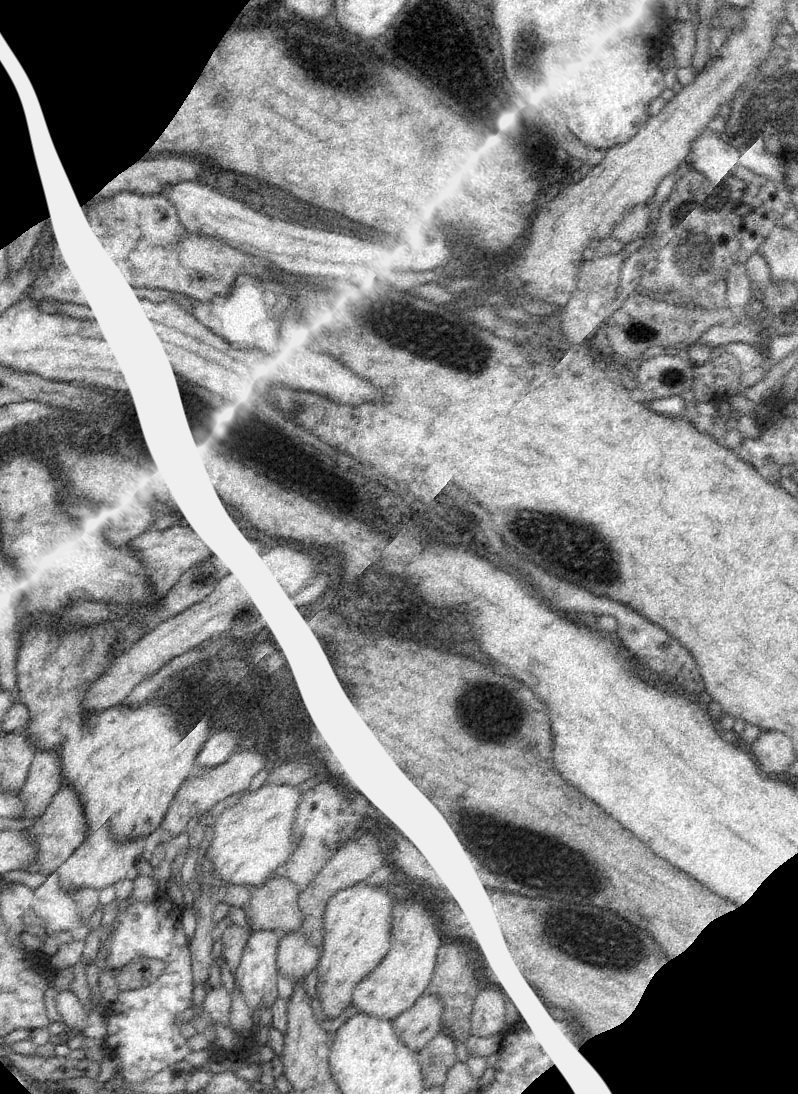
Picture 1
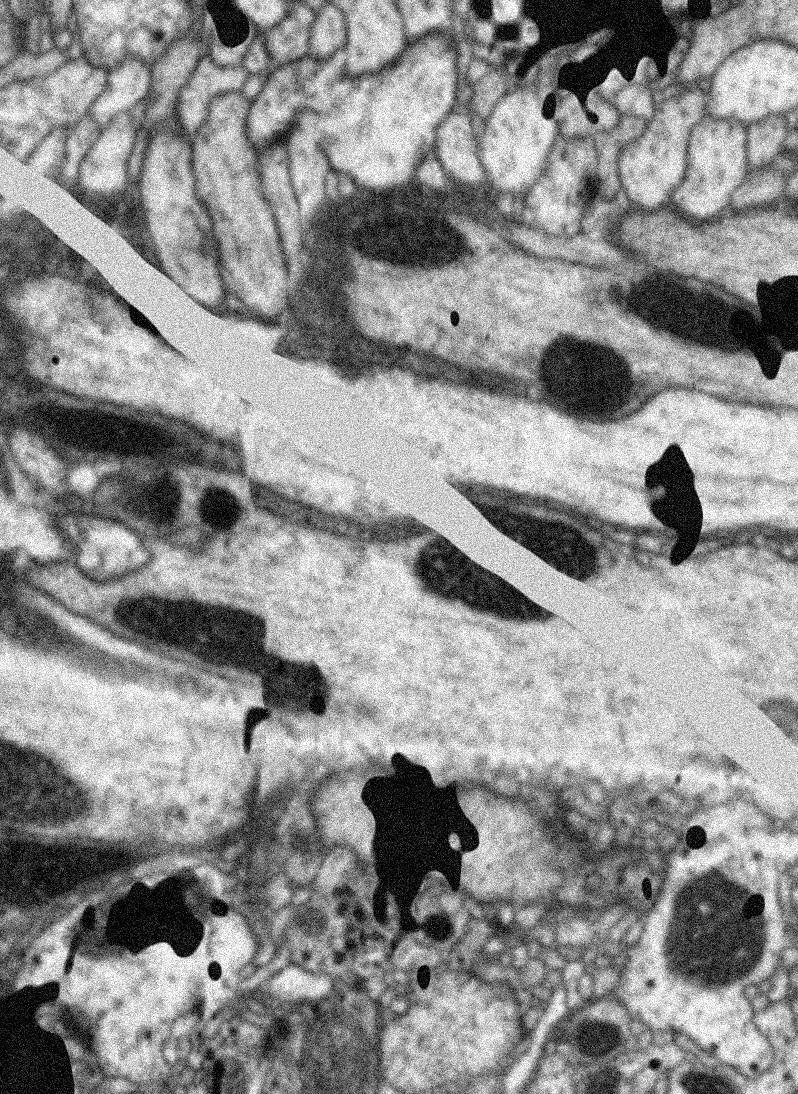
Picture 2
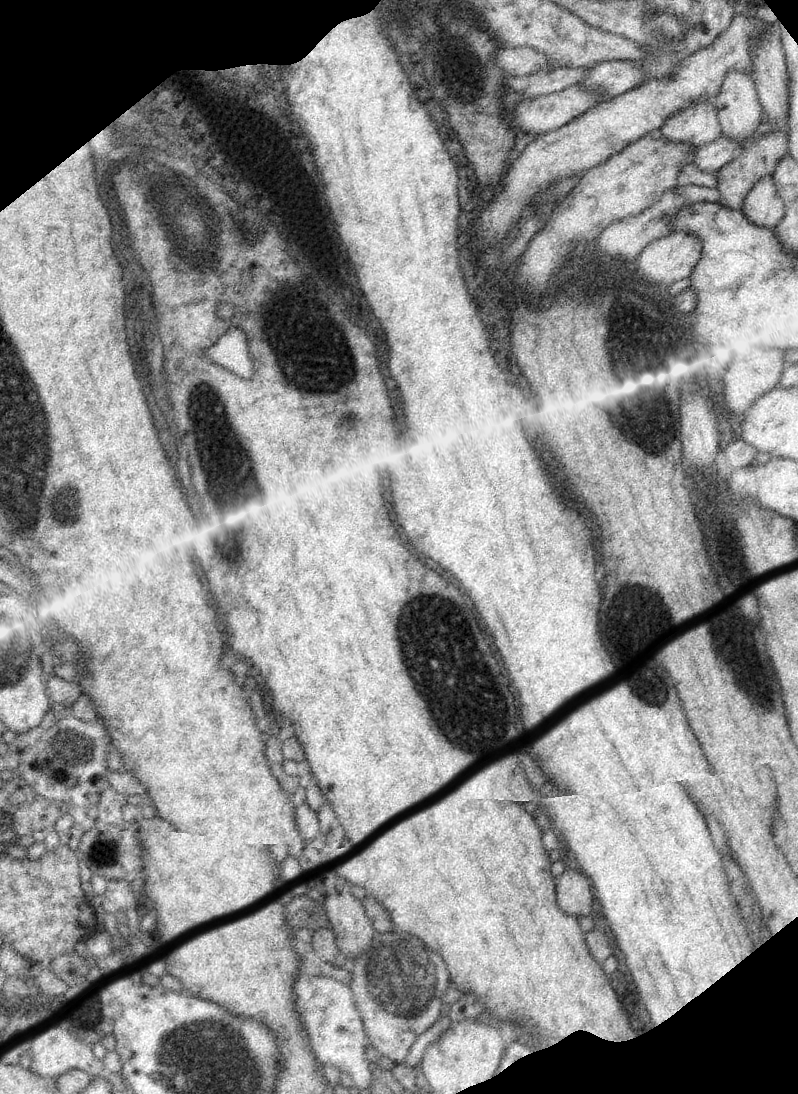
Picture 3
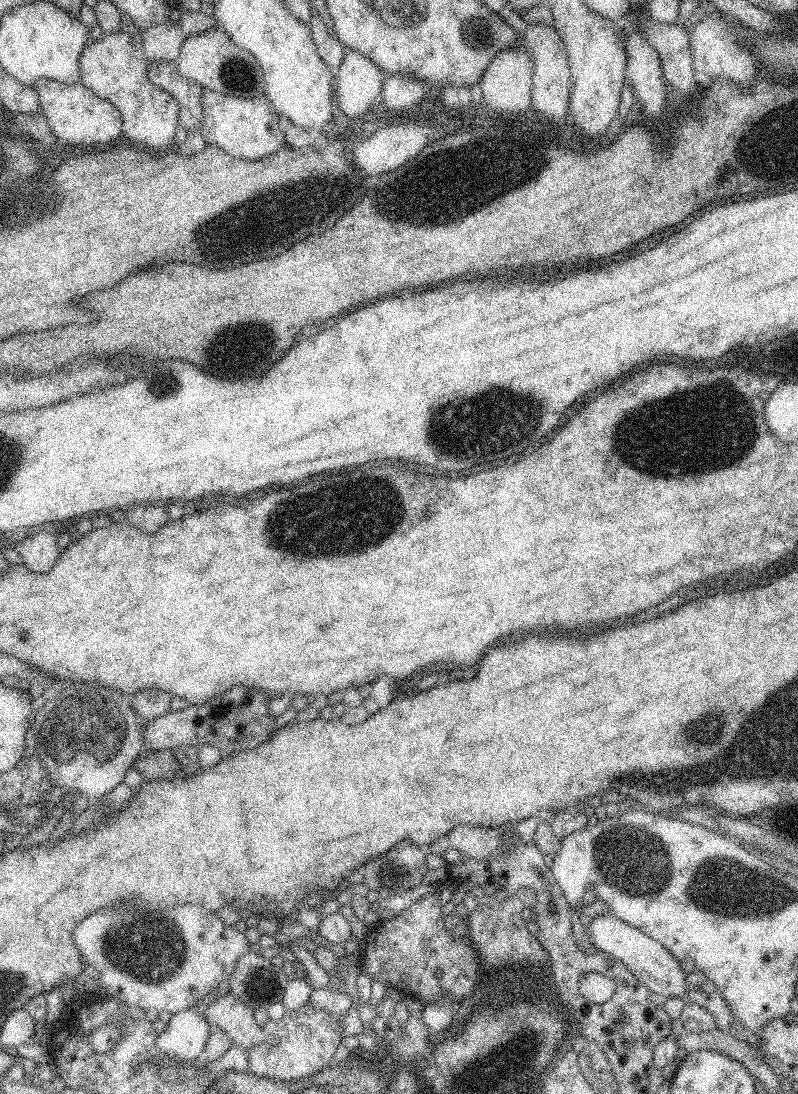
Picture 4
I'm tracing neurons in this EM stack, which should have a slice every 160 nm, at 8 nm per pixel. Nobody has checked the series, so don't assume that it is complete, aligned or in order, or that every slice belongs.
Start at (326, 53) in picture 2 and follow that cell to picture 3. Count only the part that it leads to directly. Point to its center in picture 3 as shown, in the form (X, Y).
(763, 207)

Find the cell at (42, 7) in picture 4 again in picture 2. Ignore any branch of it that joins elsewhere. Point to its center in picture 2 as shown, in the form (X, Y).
(765, 77)

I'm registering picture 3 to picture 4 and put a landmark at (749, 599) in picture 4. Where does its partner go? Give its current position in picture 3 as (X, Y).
(134, 391)

